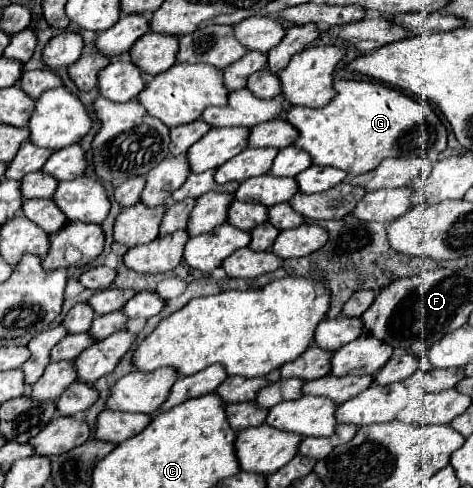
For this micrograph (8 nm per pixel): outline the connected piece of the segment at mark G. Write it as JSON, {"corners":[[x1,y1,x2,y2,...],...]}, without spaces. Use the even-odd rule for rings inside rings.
{"corners":[[336,80,334,82,336,96,322,106,320,110,316,108,302,108,294,106,288,110,288,122,300,132,298,140,294,142,296,148,306,150,312,156,312,162,318,166,334,166,340,168,348,174,366,174,374,170,384,158,416,158,416,156,426,156,426,138,430,138,428,132,428,122,426,122,426,112,432,112,434,120,434,110,424,102,414,102,410,96,376,84,376,82,366,82,366,80]]}

